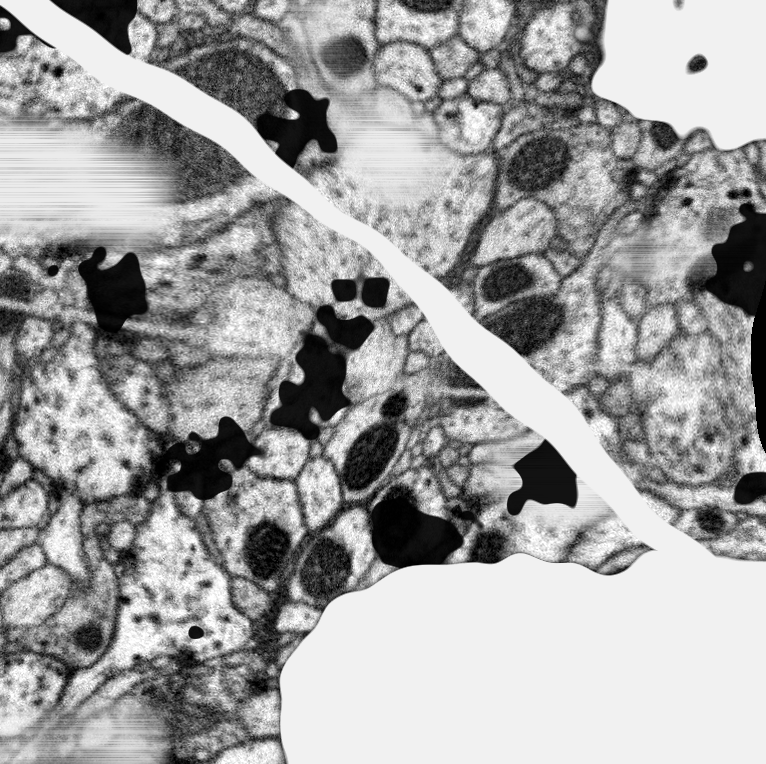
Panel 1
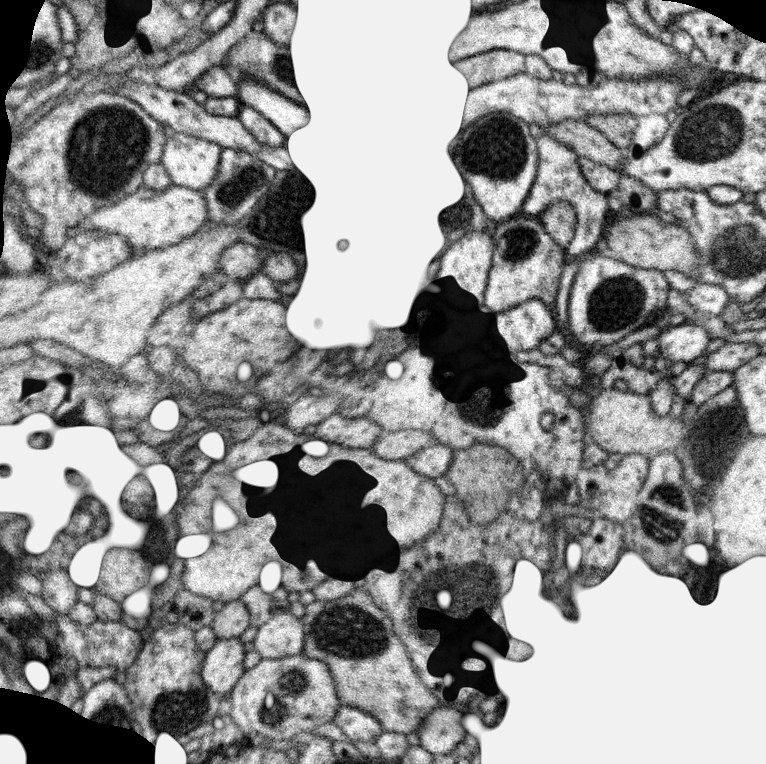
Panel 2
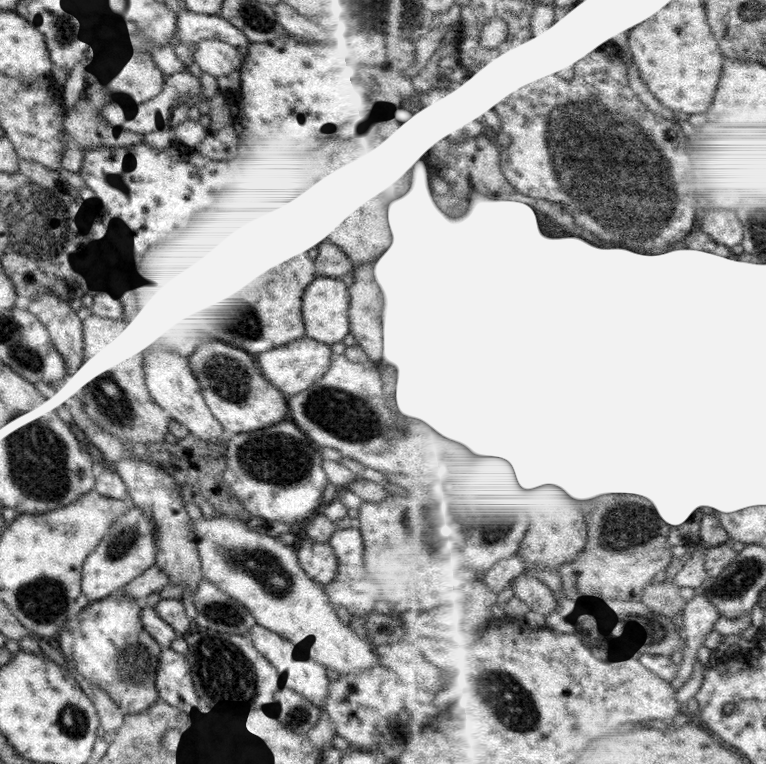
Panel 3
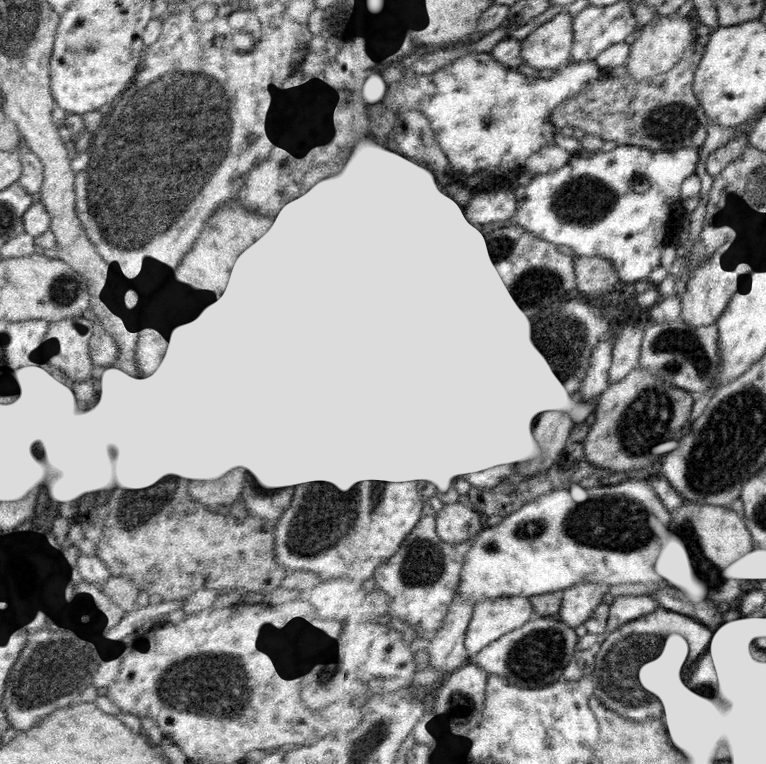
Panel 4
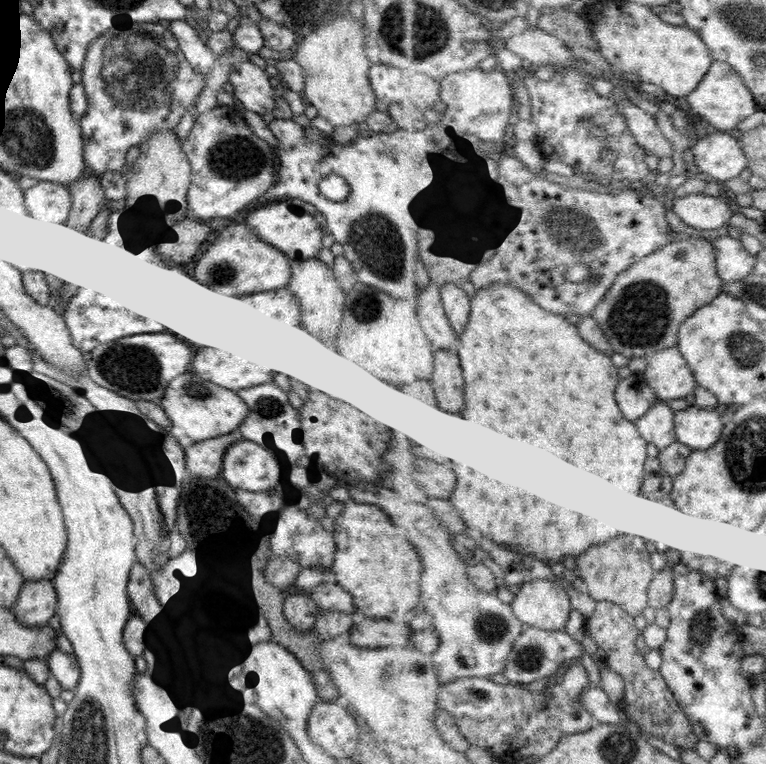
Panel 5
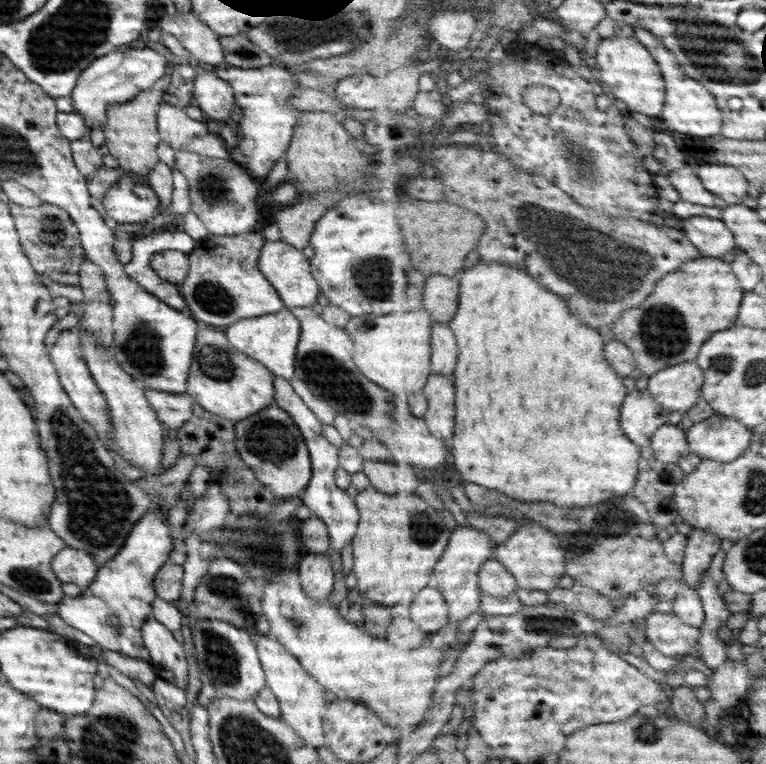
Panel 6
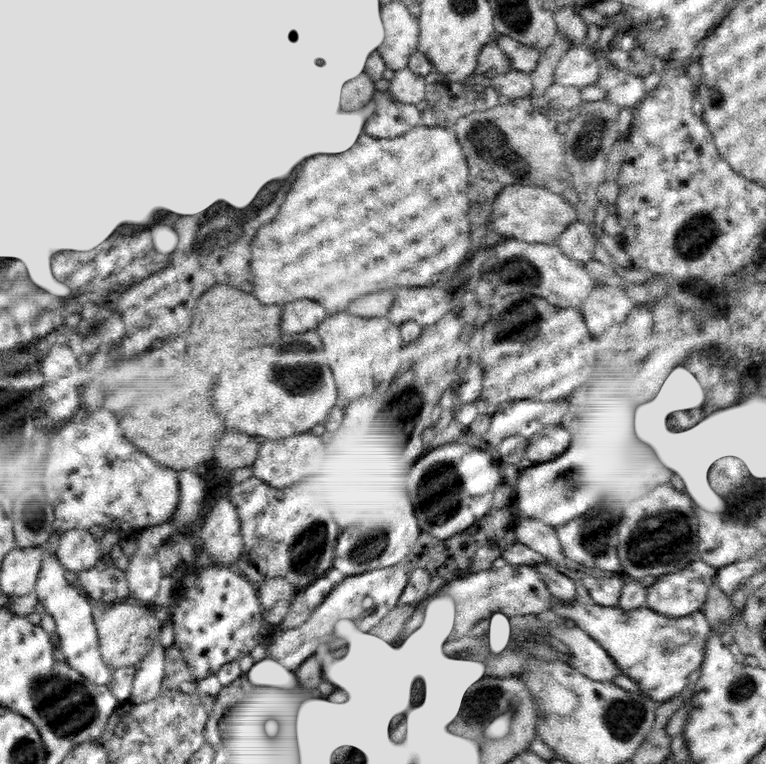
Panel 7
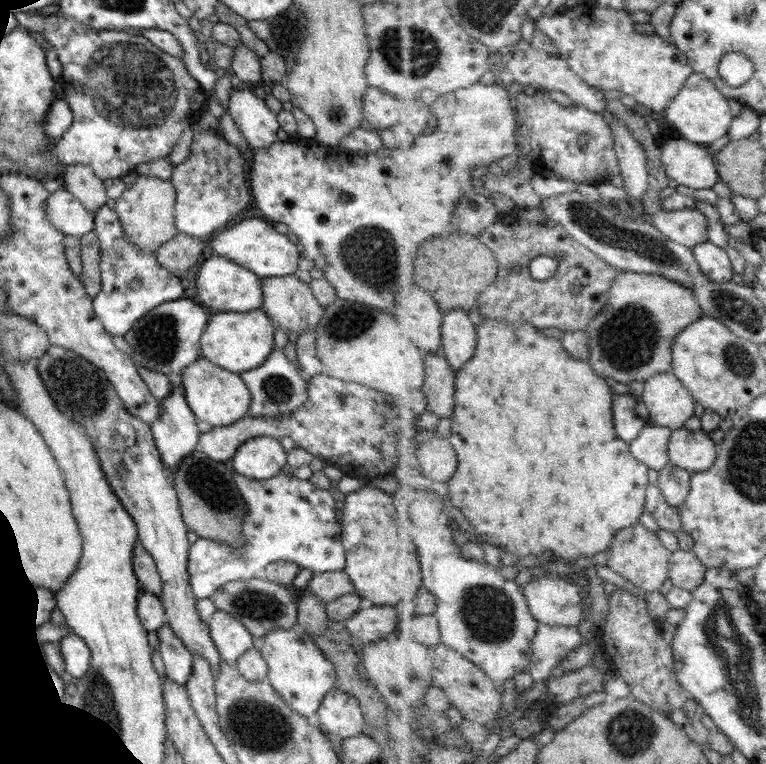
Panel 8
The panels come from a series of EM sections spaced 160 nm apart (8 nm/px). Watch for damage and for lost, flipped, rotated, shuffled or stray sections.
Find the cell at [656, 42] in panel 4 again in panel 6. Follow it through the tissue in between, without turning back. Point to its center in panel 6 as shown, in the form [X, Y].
[130, 131]

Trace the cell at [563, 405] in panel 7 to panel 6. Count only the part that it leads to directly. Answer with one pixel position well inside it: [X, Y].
[341, 517]

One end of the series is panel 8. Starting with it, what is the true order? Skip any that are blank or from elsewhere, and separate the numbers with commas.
8, 5, 2, 6, 7, 3, 1, 4

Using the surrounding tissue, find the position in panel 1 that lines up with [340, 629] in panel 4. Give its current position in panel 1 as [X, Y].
[650, 361]

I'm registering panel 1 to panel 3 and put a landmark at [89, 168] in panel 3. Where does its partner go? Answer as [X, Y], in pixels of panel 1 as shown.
[140, 645]

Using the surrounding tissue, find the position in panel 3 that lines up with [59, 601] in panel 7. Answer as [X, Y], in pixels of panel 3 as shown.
[172, 35]

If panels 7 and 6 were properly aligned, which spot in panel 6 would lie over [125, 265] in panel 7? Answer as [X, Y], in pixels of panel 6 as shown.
[500, 141]

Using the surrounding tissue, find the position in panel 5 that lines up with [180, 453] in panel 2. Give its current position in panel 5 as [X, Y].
[509, 561]

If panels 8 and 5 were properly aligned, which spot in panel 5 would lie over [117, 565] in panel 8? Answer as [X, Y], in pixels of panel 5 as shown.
[109, 572]

